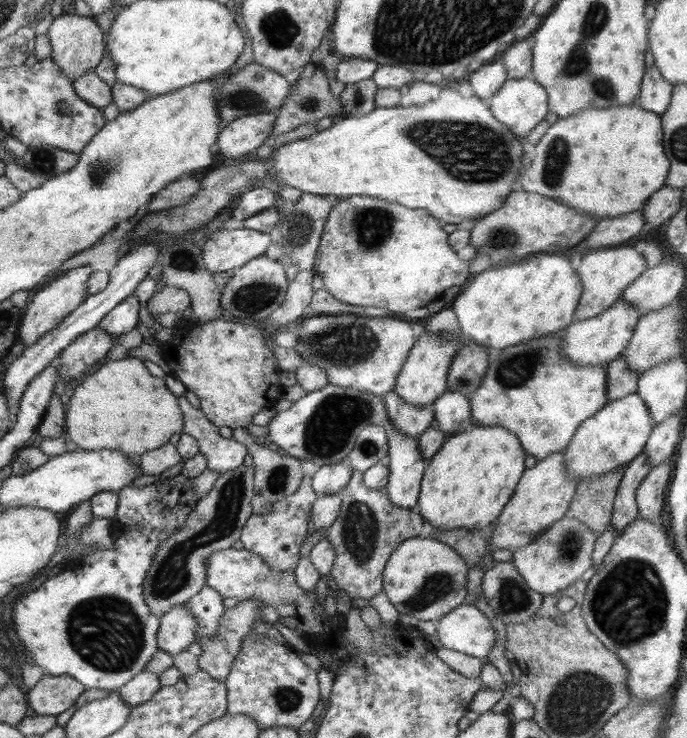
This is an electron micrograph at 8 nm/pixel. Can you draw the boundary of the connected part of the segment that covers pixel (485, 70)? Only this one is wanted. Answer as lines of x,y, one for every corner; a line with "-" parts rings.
500,60
494,62
486,62
482,68
476,70
468,82
476,97
482,101
490,100
490,98
500,91
500,88
508,79
506,67

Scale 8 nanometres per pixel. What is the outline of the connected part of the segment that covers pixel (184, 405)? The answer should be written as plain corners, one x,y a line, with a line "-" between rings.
184,395
176,399
183,412
183,432
197,440
208,469
224,473
243,464
247,454
245,444
232,437
222,437
219,427
214,426
200,409
192,407

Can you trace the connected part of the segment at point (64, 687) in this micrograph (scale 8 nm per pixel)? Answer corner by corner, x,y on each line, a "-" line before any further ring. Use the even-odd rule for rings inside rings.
45,672
36,686
27,690
26,697
32,714
57,716
75,706
85,690
84,685
72,676
51,676

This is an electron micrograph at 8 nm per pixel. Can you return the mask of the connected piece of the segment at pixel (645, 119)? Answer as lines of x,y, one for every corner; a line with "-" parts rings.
638,102
611,106
610,108
585,108
574,116
560,118
555,124
552,124
552,126
548,128
548,132
546,132
538,144
535,145
534,154
530,166
524,166
519,176
524,190
538,192
538,194
556,200
562,205
566,205
572,209
579,209
581,212
585,212
585,214
596,216
600,219
607,217
614,218
616,216
628,214
629,212
642,210
648,198
665,185
670,166
670,161
663,149
661,115
644,110

